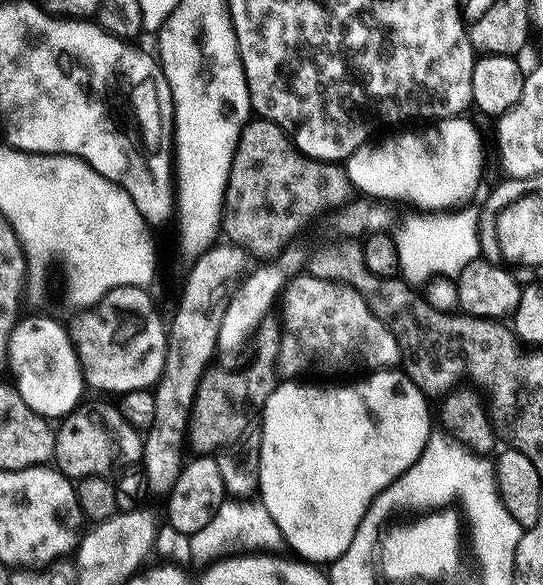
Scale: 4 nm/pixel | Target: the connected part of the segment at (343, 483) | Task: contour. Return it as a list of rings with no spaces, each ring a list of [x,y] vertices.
[[[396,368],[378,369],[376,373],[362,376],[354,385],[341,385],[345,383],[306,383],[301,379],[285,379],[271,391],[269,397],[263,404],[265,414],[261,417],[259,428],[261,431],[261,466],[259,467],[259,500],[270,512],[271,518],[278,524],[282,532],[284,544],[292,550],[298,558],[310,563],[332,563],[347,551],[347,546],[355,536],[355,527],[359,527],[360,520],[365,512],[369,511],[371,503],[381,493],[385,492],[391,482],[399,479],[415,459],[423,451],[431,432],[429,426],[429,405],[426,394],[422,393],[420,387],[413,382],[403,371]]]

